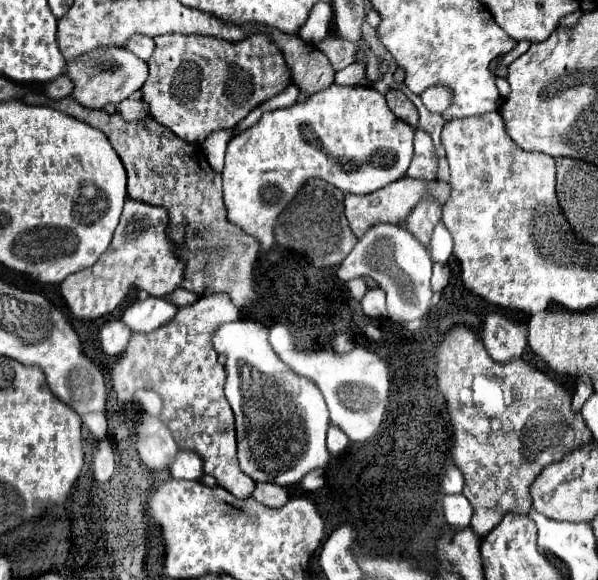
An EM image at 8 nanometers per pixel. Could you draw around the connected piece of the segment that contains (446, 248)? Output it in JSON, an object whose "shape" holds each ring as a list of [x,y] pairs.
{"shape":[[[438,222],[434,228],[430,254],[432,254],[432,260],[436,262],[448,262],[452,256],[452,236],[442,222]]]}

